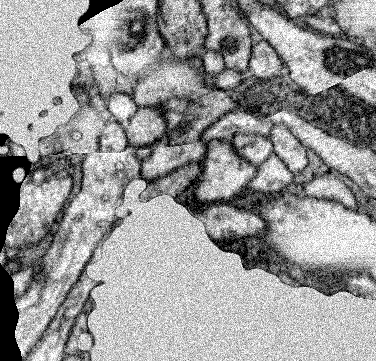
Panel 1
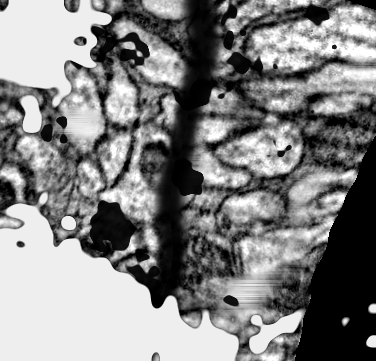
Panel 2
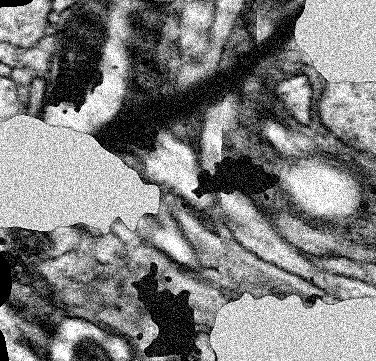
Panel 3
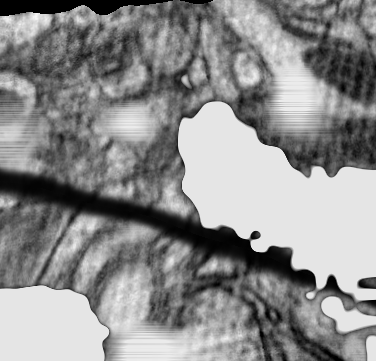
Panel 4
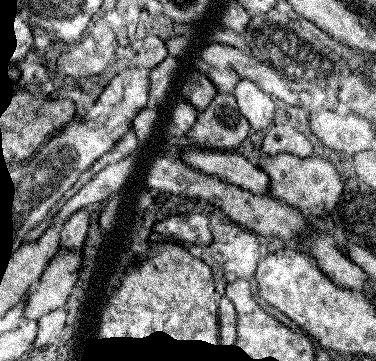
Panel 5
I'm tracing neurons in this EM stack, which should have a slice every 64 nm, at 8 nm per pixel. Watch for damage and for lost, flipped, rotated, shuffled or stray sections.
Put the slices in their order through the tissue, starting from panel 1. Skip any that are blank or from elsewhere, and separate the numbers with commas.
1, 3, 4, 5, 2

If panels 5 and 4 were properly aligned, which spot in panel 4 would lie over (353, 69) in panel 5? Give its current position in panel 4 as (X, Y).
(337, 135)

